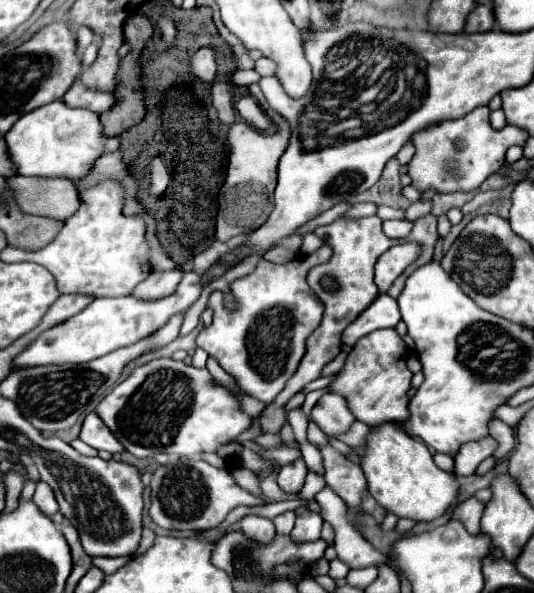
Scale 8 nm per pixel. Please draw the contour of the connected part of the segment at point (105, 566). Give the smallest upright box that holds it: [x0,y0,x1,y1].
[93,557,129,573]

